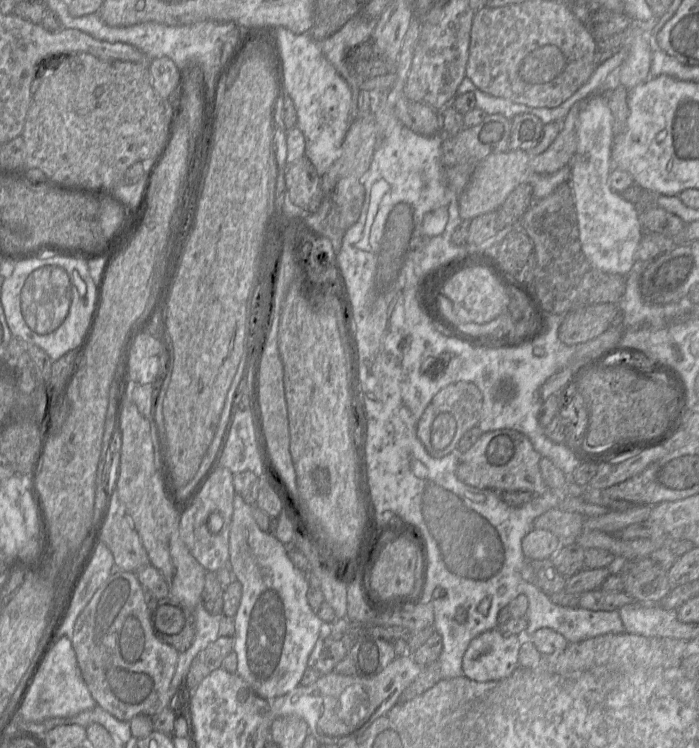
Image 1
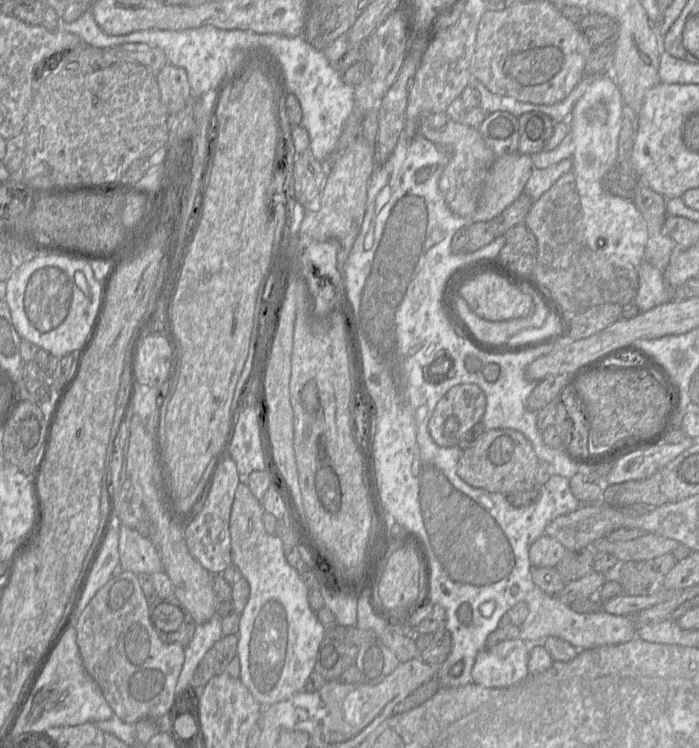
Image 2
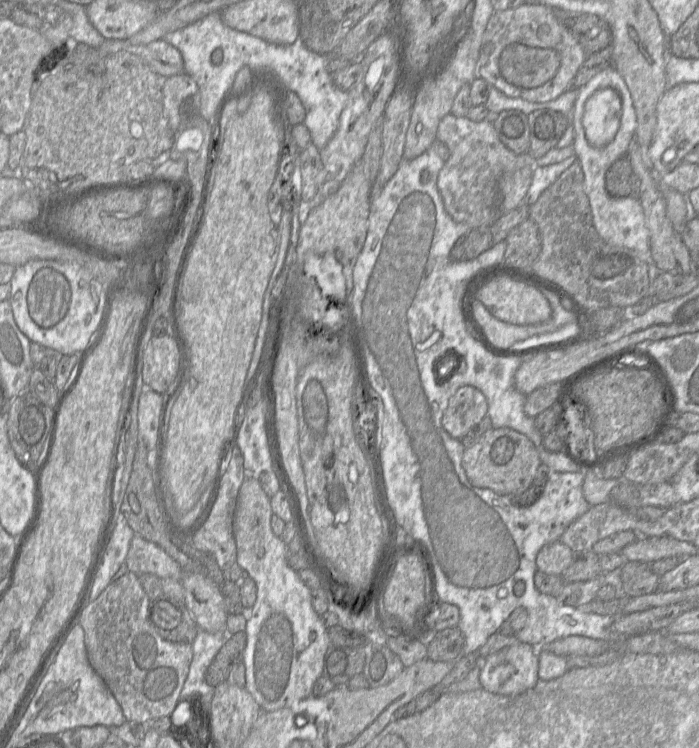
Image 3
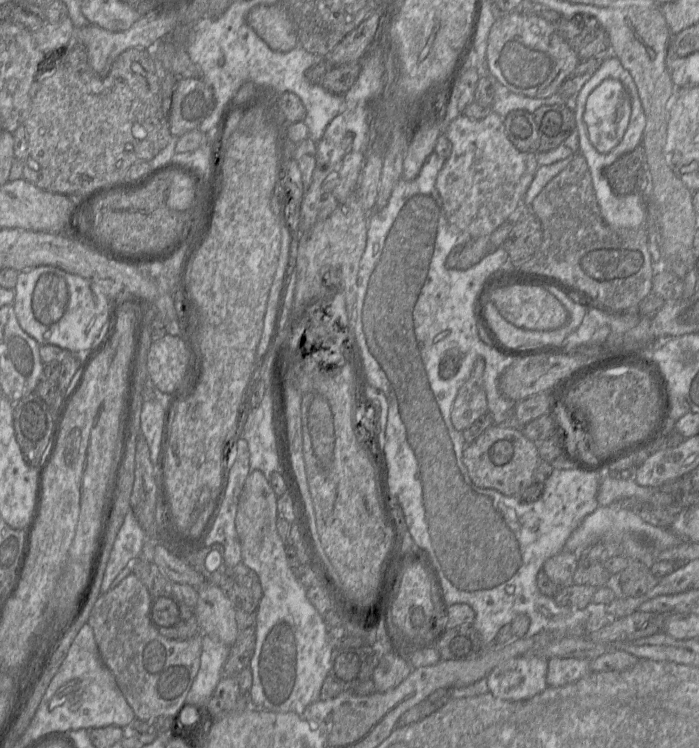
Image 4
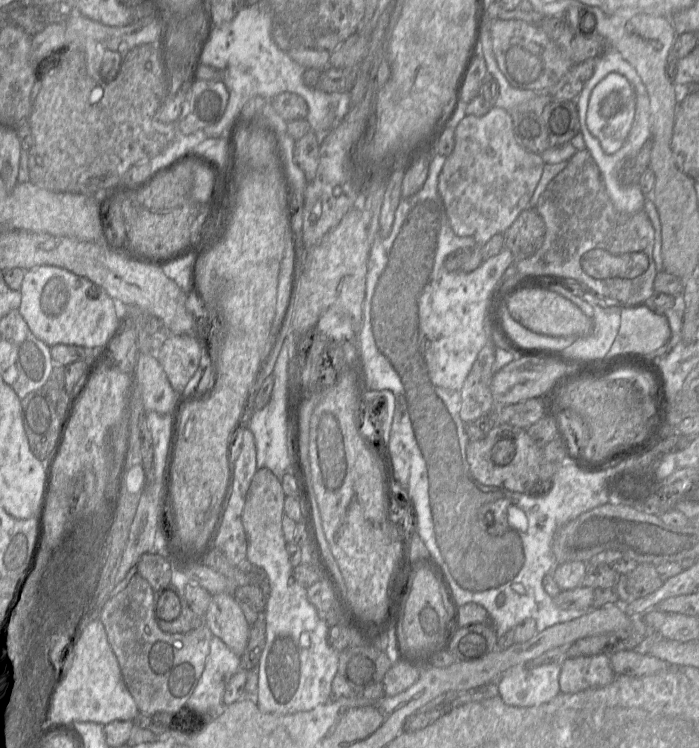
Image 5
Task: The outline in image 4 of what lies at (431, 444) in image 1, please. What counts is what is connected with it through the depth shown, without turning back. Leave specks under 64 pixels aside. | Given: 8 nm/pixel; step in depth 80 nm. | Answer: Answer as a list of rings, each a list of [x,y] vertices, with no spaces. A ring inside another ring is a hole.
[[[478,358],[470,378],[459,388],[451,410],[451,422],[458,431],[464,431],[488,412],[487,396],[483,384],[485,360]]]

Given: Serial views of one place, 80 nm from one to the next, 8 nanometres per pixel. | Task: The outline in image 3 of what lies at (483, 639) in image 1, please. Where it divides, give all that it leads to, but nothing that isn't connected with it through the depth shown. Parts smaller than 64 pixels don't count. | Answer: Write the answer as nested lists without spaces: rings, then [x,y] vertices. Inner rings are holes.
[[[518,641],[482,660],[481,688],[504,696],[519,695],[538,683],[538,667],[537,648]]]

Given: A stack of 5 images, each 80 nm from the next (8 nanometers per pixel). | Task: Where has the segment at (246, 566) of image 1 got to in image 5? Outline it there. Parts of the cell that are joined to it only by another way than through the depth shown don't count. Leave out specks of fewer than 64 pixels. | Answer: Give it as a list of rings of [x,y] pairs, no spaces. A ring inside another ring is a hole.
[[[260,468],[256,471],[252,478],[245,506],[242,512],[242,524],[247,537],[247,555],[246,559],[254,566],[263,568],[267,574],[267,578],[270,586],[270,594],[266,603],[265,617],[266,617],[266,643],[264,650],[259,660],[259,679],[258,679],[258,692],[256,696],[246,696],[248,698],[256,698],[259,709],[264,713],[286,715],[294,714],[298,712],[307,712],[315,707],[329,702],[329,696],[332,687],[332,681],[338,673],[339,665],[339,652],[333,649],[328,644],[328,631],[329,626],[322,619],[322,613],[320,613],[314,605],[312,605],[307,597],[307,588],[300,585],[293,577],[293,566],[289,560],[286,551],[286,541],[283,534],[282,518],[284,516],[284,500],[286,495],[283,491],[281,480],[268,468]]]

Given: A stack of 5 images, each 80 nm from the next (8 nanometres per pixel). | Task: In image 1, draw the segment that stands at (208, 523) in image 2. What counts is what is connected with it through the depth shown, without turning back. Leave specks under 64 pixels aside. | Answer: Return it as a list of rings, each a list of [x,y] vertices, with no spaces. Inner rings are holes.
[[[219,465],[219,467],[198,483],[200,491],[192,506],[179,517],[179,533],[190,554],[206,570],[216,572],[224,568],[229,560],[229,537],[233,514],[235,490],[233,473]]]

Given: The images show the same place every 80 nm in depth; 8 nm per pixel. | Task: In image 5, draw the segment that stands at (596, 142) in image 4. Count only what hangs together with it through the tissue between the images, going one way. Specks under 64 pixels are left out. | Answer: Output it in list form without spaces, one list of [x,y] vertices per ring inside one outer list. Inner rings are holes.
[[[610,73],[595,86],[588,103],[586,125],[605,153],[613,154],[621,148],[631,129],[635,110],[635,91],[624,76]]]

